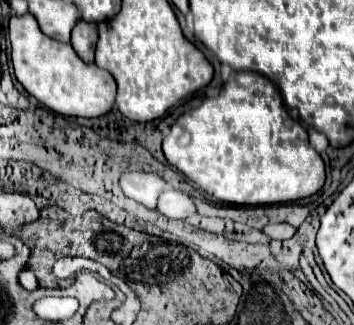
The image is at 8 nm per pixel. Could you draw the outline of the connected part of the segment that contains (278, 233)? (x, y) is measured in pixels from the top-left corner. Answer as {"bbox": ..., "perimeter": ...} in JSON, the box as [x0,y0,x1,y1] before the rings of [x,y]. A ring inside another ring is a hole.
{"bbox":[264,223,296,239],"perimeter":[[[280,223],[280,225],[268,225],[264,229],[266,235],[270,235],[272,239],[290,239],[296,233],[296,227],[288,225],[288,223]]]}

